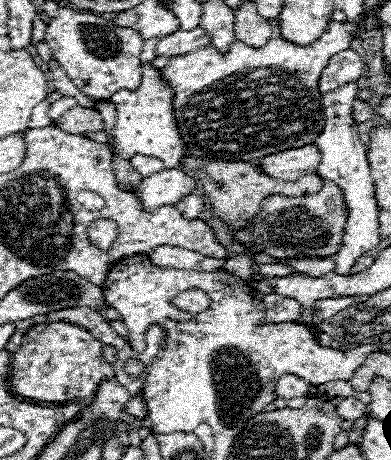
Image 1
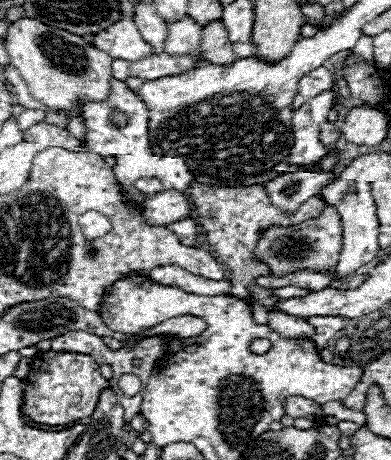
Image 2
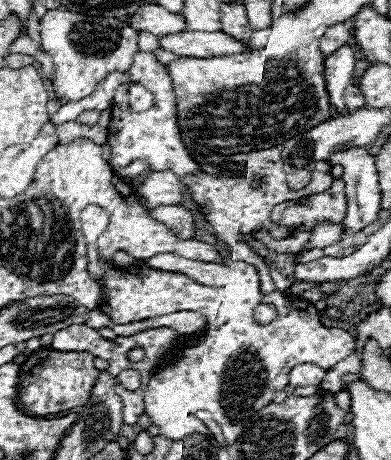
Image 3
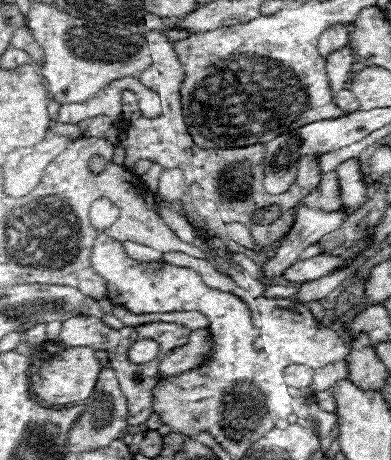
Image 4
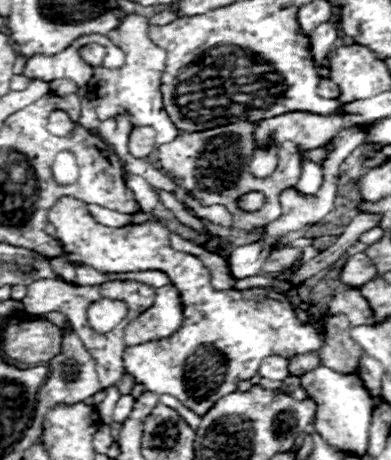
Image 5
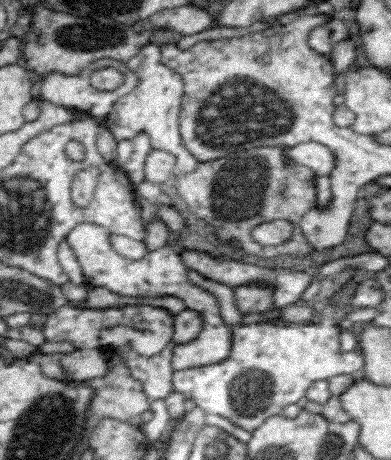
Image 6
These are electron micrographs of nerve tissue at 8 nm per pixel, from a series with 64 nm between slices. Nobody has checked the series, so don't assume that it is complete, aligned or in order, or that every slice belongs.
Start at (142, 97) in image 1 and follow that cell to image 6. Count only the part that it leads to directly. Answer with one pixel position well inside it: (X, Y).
(154, 108)

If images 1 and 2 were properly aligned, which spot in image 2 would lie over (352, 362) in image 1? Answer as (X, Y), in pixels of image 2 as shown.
(351, 382)

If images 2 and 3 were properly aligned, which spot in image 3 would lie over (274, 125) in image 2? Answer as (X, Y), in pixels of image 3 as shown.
(305, 88)

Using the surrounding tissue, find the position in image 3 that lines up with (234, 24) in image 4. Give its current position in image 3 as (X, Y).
(234, 55)

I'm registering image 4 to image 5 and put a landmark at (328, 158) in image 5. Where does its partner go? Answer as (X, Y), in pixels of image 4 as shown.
(348, 161)

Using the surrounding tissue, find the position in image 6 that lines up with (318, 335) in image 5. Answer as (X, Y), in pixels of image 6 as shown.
(363, 355)

